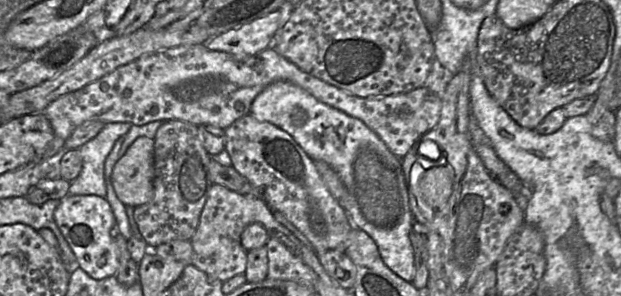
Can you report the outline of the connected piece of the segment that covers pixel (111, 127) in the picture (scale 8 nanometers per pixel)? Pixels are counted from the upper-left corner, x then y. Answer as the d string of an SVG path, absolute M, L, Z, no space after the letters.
M105 123L102 130L80 150L83 167L79 176L71 181L70 195L97 195L106 198L105 161L118 138L125 135L132 124Z

